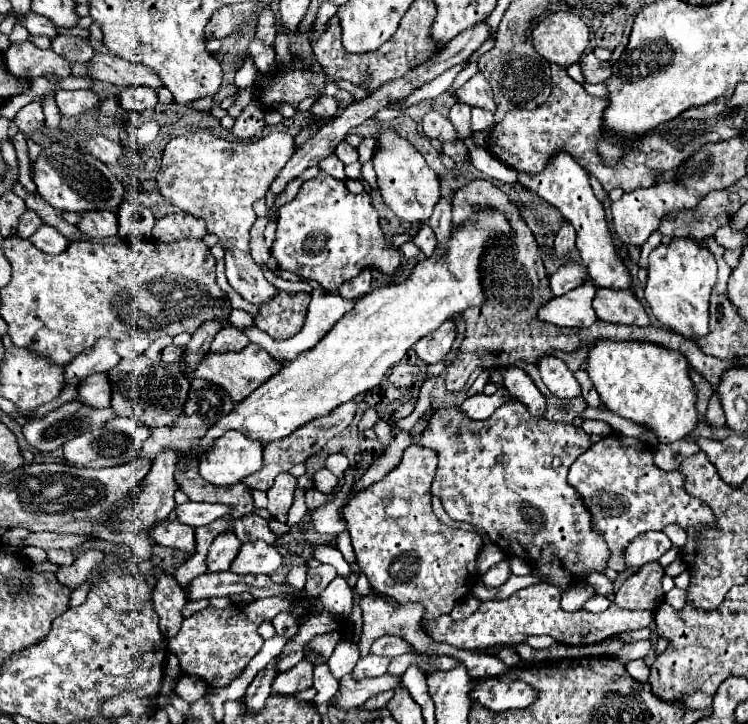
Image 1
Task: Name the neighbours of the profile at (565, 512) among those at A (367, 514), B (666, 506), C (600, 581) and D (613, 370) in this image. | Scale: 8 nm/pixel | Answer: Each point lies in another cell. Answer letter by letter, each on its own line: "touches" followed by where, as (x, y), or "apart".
A: touches (436, 463)
B: touches (585, 507)
C: touches (592, 568)
D: apart

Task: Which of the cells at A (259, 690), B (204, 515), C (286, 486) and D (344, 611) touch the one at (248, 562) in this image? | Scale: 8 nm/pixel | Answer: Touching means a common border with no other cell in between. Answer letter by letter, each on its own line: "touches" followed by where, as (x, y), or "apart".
A: apart
B: apart
C: apart
D: apart

